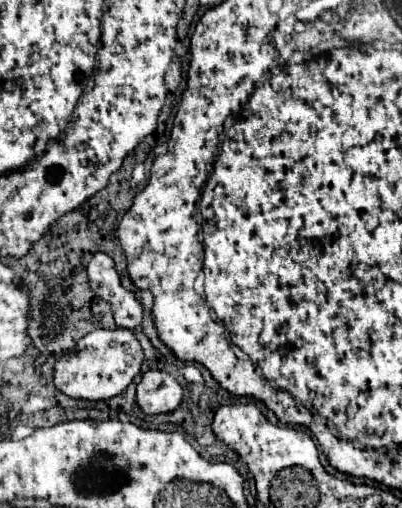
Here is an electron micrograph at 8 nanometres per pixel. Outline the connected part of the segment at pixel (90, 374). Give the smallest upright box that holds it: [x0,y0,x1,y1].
[53,330,143,400]

